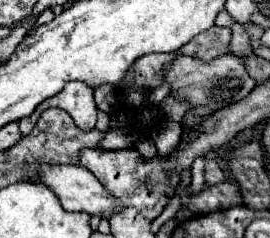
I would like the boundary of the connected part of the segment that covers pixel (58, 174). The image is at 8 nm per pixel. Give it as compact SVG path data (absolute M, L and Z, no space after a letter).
M75 164L63 168L43 168L43 176L39 176L39 182L47 184L59 196L61 206L71 212L87 212L89 216L101 216L109 220L113 214L119 214L125 208L123 202L111 192L107 192L107 188L103 188L103 184L91 172Z

